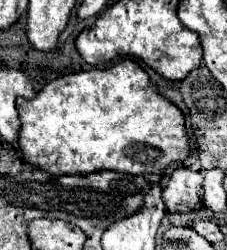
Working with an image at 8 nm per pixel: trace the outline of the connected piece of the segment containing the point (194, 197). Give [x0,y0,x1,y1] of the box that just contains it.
[162,168,204,214]

